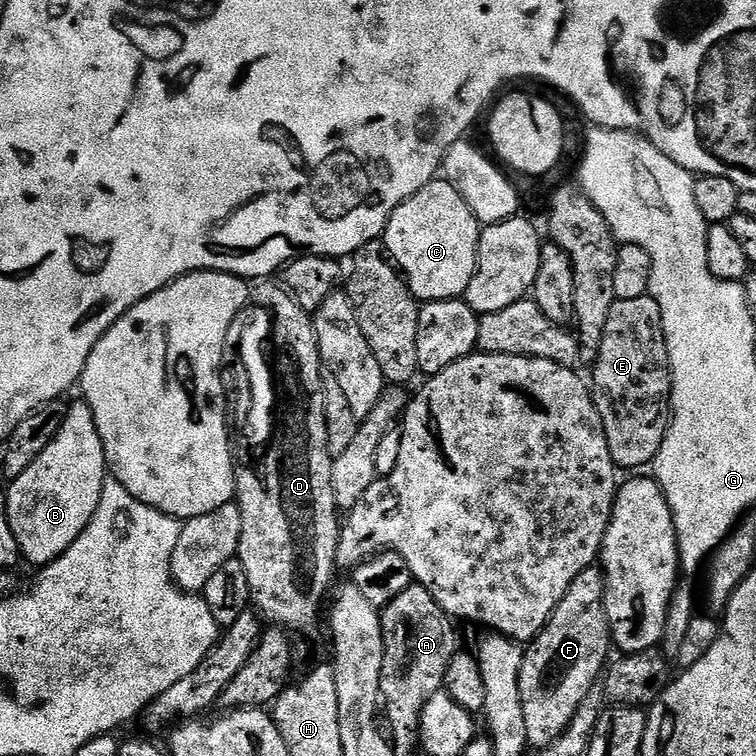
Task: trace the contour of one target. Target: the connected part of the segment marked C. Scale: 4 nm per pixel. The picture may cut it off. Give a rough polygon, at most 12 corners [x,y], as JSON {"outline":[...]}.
{"outline":[[437,178],[393,210],[383,251],[420,302],[476,273],[480,221]]}

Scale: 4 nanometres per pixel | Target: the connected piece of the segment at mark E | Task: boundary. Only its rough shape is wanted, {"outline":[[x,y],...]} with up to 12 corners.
{"outline":[[651,296],[613,299],[592,405],[620,470],[649,467],[672,419]]}

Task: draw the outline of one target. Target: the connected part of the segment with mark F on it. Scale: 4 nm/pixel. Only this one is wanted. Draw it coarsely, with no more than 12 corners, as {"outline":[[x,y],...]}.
{"outline":[[599,567],[580,572],[519,657],[532,750],[605,671]]}

